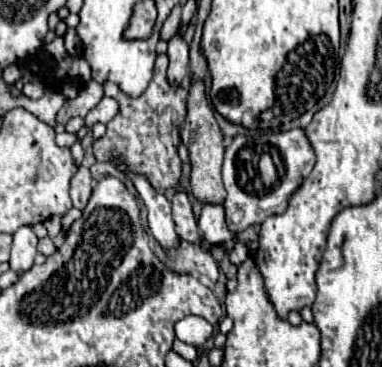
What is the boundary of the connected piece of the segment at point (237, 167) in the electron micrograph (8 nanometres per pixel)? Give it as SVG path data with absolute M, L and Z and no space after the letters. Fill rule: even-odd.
M293 128L287 132L269 132L269 134L237 134L233 142L225 148L225 160L223 160L223 184L227 190L227 198L223 202L227 226L231 232L239 234L251 224L261 224L267 216L285 212L289 196L299 188L299 184L311 174L315 166L315 150L311 148L311 142L307 140L307 134L303 128ZM271 140L271 142L269 142ZM269 142L271 146L271 158L277 170L277 180L271 186L265 186L259 178L259 158L263 154L263 146ZM245 148L251 148L251 158L243 158ZM249 168L253 172L249 172Z

